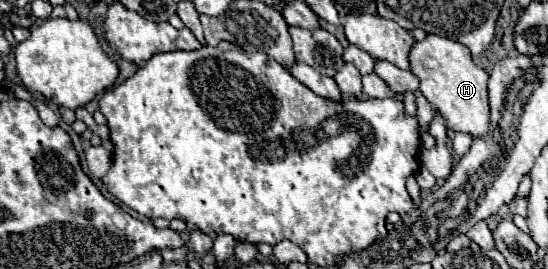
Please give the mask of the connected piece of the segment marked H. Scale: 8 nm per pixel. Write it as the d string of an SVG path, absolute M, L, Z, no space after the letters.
M429 34L423 42L417 42L409 54L411 72L421 80L421 94L433 106L433 110L445 120L447 130L465 132L473 138L485 138L489 132L489 98L487 98L487 80L489 74L479 70L473 62L467 46Z

